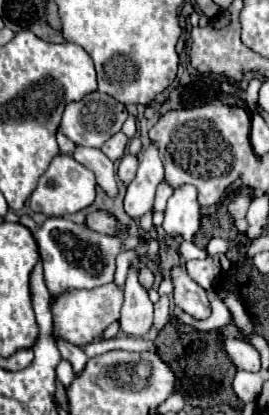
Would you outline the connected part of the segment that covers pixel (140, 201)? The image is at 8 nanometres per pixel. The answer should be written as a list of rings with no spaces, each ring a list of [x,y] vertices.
[[[151,144],[147,150],[141,154],[139,170],[135,180],[127,186],[125,194],[125,212],[131,218],[141,218],[147,210],[153,208],[153,198],[155,198],[155,188],[163,180],[163,162],[159,158],[159,150],[155,144]]]

